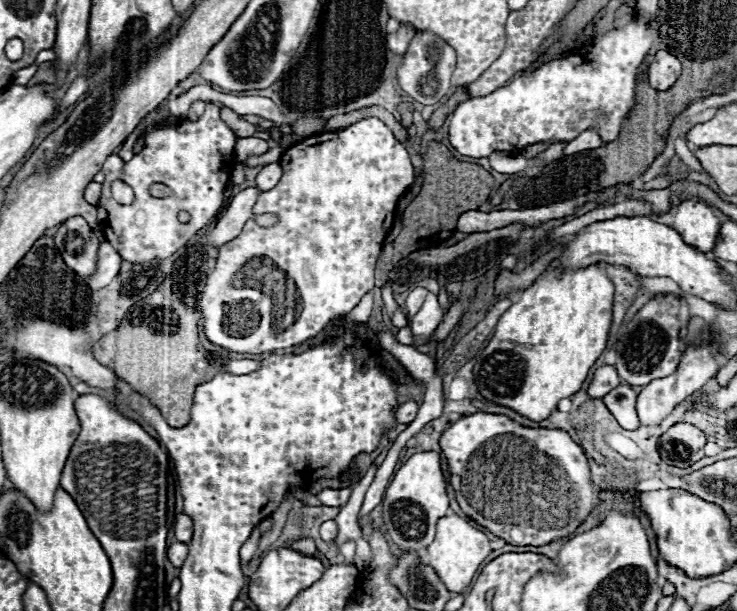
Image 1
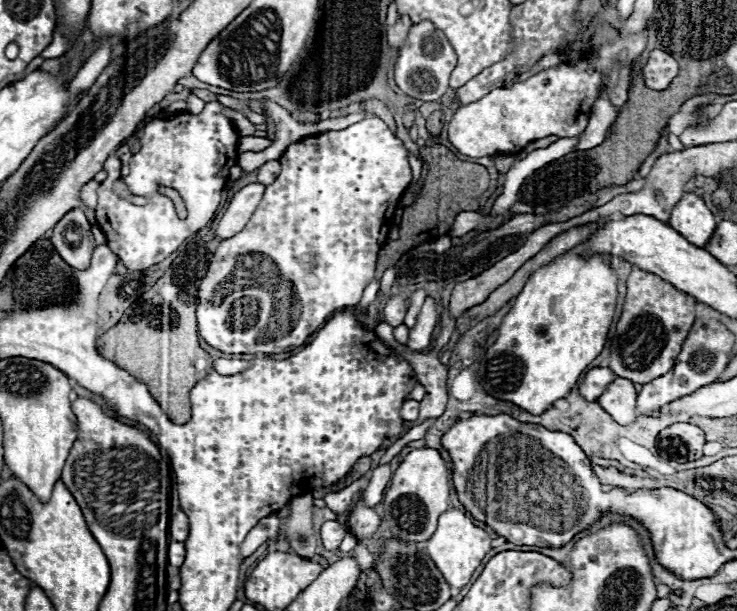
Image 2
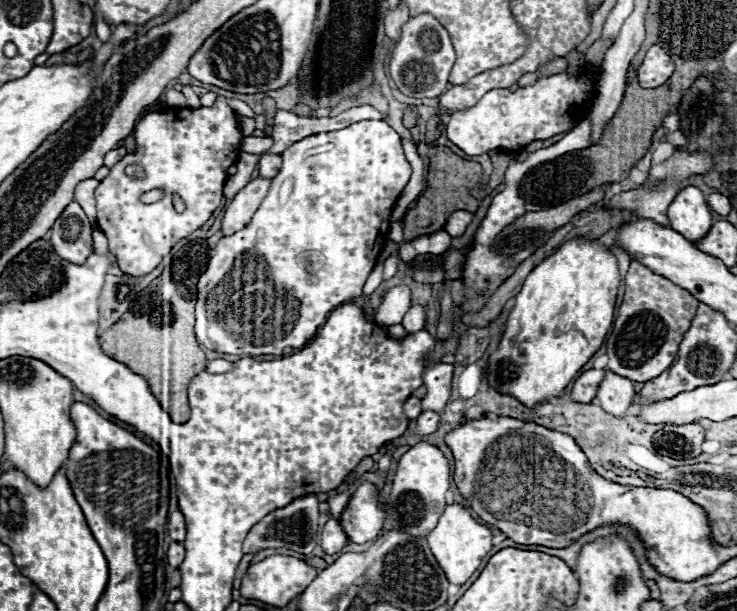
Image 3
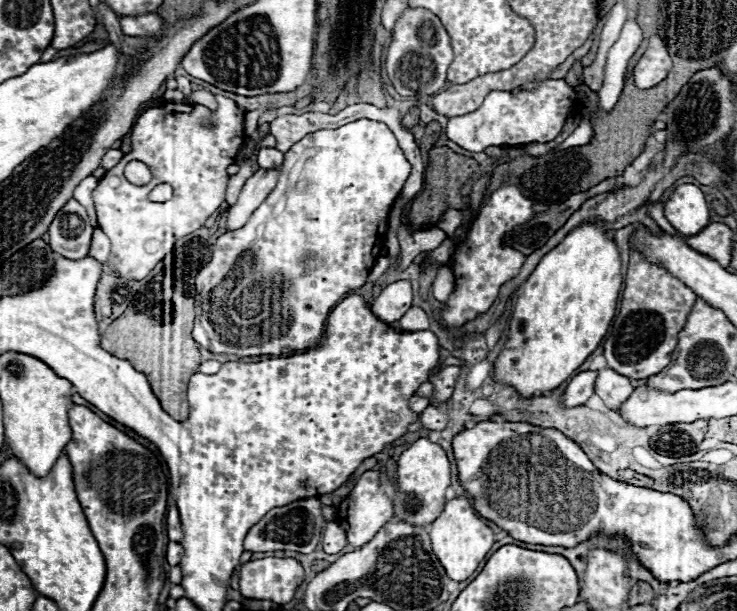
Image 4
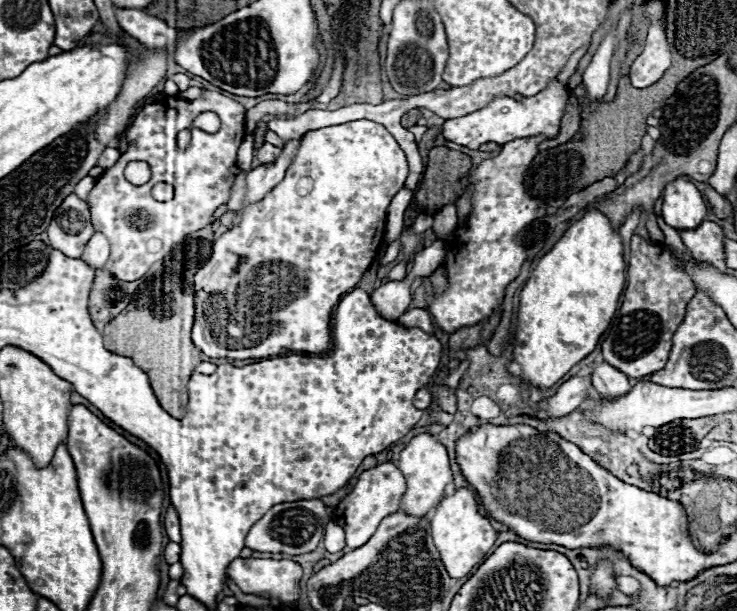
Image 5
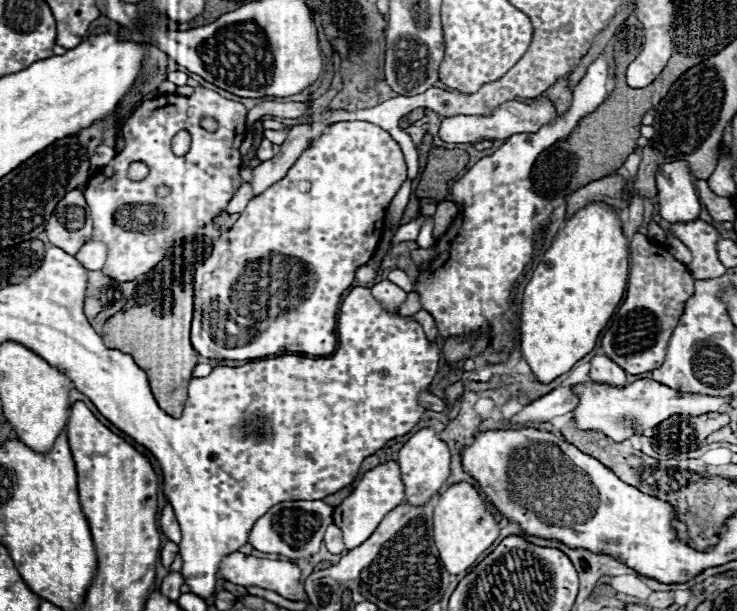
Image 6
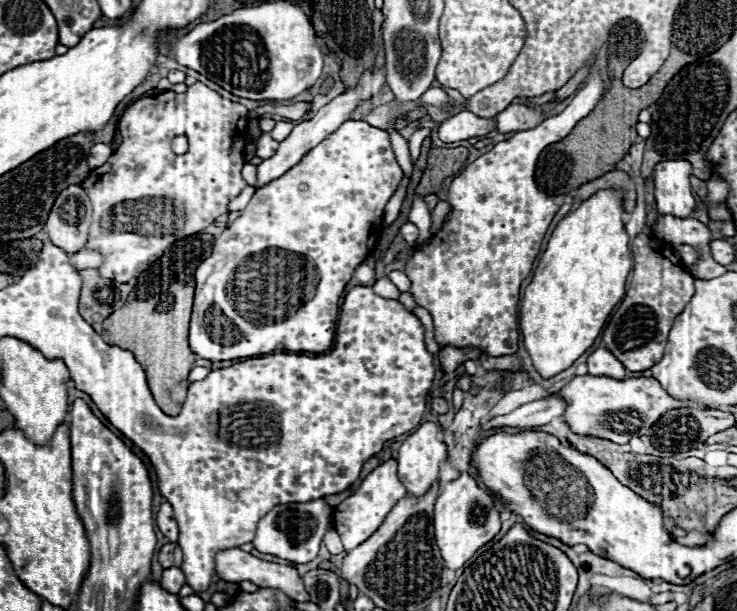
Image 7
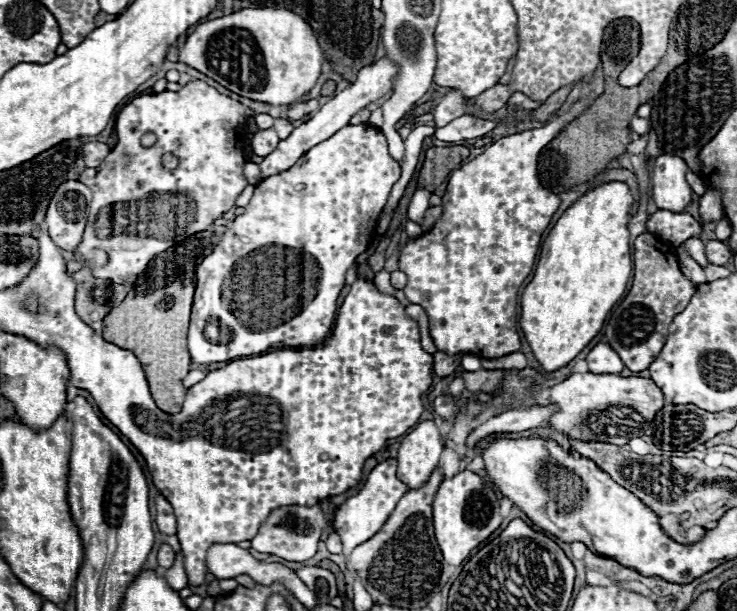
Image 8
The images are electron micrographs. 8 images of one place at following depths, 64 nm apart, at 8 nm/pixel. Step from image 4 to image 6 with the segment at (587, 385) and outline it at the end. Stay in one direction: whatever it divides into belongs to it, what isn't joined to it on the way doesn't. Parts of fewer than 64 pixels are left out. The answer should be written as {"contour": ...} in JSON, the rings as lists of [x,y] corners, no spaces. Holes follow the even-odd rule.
{"contour":[[[574,384],[572,386],[560,386],[556,390],[552,390],[550,394],[534,400],[532,404],[524,406],[522,412],[518,412],[512,422],[548,422],[556,416],[568,414],[576,408],[578,402],[578,394],[574,392]]]}

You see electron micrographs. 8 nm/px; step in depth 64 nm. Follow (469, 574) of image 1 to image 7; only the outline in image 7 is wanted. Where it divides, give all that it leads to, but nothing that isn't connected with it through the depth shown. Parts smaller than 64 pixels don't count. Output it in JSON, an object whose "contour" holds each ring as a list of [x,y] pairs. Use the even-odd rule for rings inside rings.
{"contour":[[[470,474],[452,480],[438,496],[434,506],[434,532],[440,554],[450,570],[460,570],[474,554],[500,532],[500,514],[494,506],[494,496],[476,484]]]}

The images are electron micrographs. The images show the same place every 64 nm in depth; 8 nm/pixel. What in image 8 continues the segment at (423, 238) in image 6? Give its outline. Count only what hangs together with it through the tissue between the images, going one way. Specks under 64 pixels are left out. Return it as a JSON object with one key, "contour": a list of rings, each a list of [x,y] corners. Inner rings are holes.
{"contour":[[[416,190],[412,200],[410,200],[410,206],[408,206],[408,218],[416,224],[420,224],[424,220],[424,214],[426,210],[430,208],[428,206],[428,198],[430,198],[430,192],[426,190]]]}

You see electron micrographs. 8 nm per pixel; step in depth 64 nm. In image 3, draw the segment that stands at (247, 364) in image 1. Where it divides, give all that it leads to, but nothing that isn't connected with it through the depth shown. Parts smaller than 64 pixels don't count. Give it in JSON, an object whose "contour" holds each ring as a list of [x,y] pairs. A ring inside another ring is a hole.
{"contour":[[[222,358],[210,360],[208,366],[206,366],[206,370],[208,370],[208,372],[214,372],[214,374],[226,374],[226,372],[232,370],[232,368],[234,368],[234,362],[228,362],[228,360],[222,360]]]}

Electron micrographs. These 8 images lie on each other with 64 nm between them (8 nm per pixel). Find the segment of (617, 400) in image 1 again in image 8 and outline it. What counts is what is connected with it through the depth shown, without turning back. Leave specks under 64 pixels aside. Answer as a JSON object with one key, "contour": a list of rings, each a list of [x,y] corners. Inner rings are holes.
{"contour":[[[602,342],[596,344],[588,352],[586,362],[588,362],[592,374],[620,374],[624,368],[620,356],[608,344],[602,344]]]}

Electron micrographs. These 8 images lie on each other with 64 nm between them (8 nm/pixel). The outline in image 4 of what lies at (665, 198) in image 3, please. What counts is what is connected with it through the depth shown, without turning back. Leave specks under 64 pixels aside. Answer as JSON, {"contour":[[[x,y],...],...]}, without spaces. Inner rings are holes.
{"contour":[[[656,200],[656,202],[650,202],[648,204],[648,216],[668,234],[676,234],[676,230],[670,226],[670,222],[664,218],[664,200]]]}

